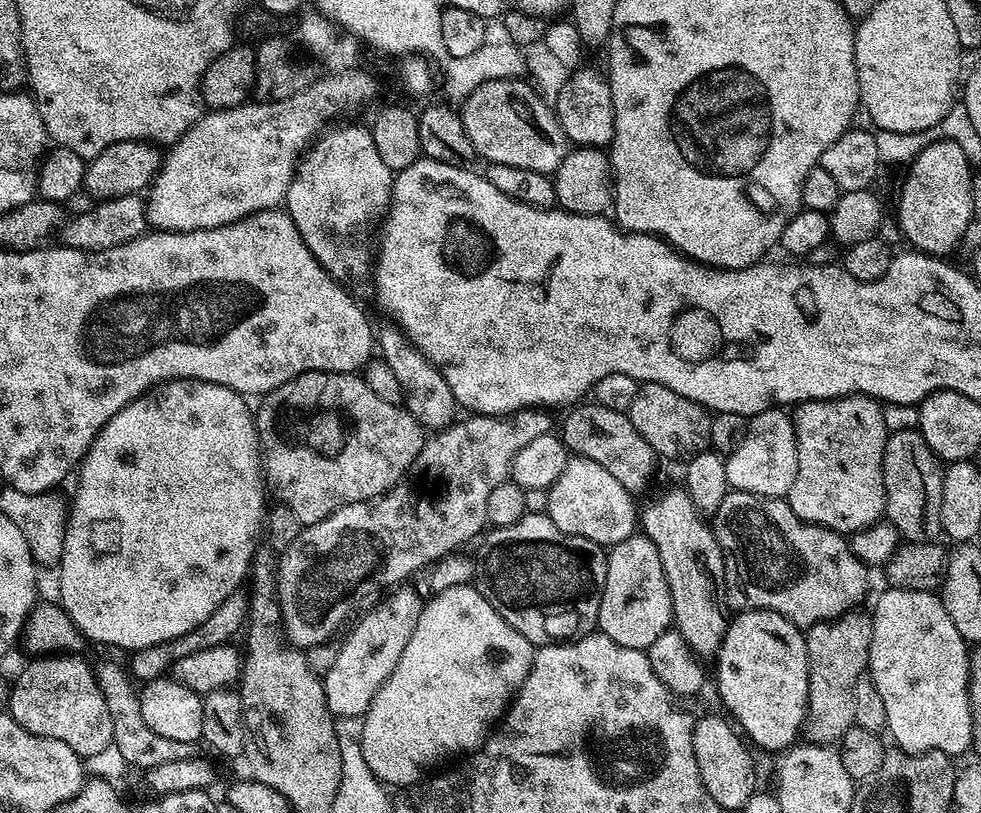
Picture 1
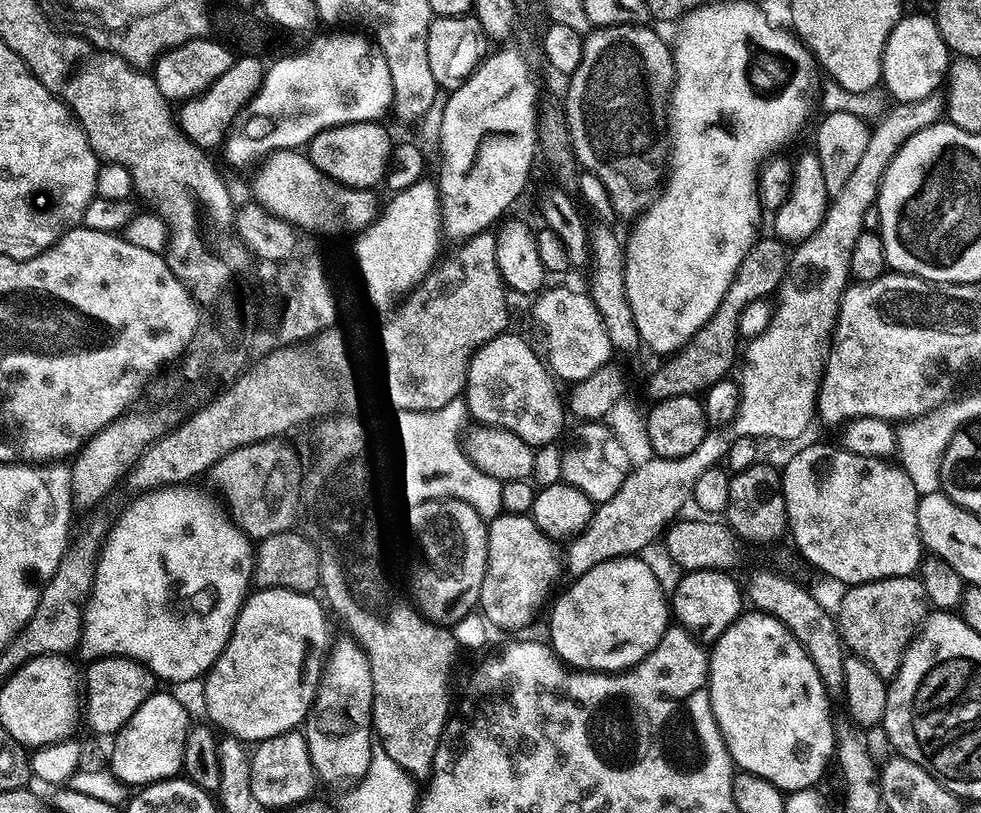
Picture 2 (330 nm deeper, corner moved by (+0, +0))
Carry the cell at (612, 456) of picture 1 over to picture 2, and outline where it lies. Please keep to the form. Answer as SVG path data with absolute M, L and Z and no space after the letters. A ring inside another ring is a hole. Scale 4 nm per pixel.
M509 330L501 336L495 336L472 356L466 389L468 415L473 421L483 425L499 425L512 431L534 449L541 448L543 444L556 444L560 431L564 428L564 416L566 417L566 404L562 399L562 392L560 396L559 390L556 389L557 381L549 365L543 359L540 361L539 354L522 337L515 336L514 332Z

